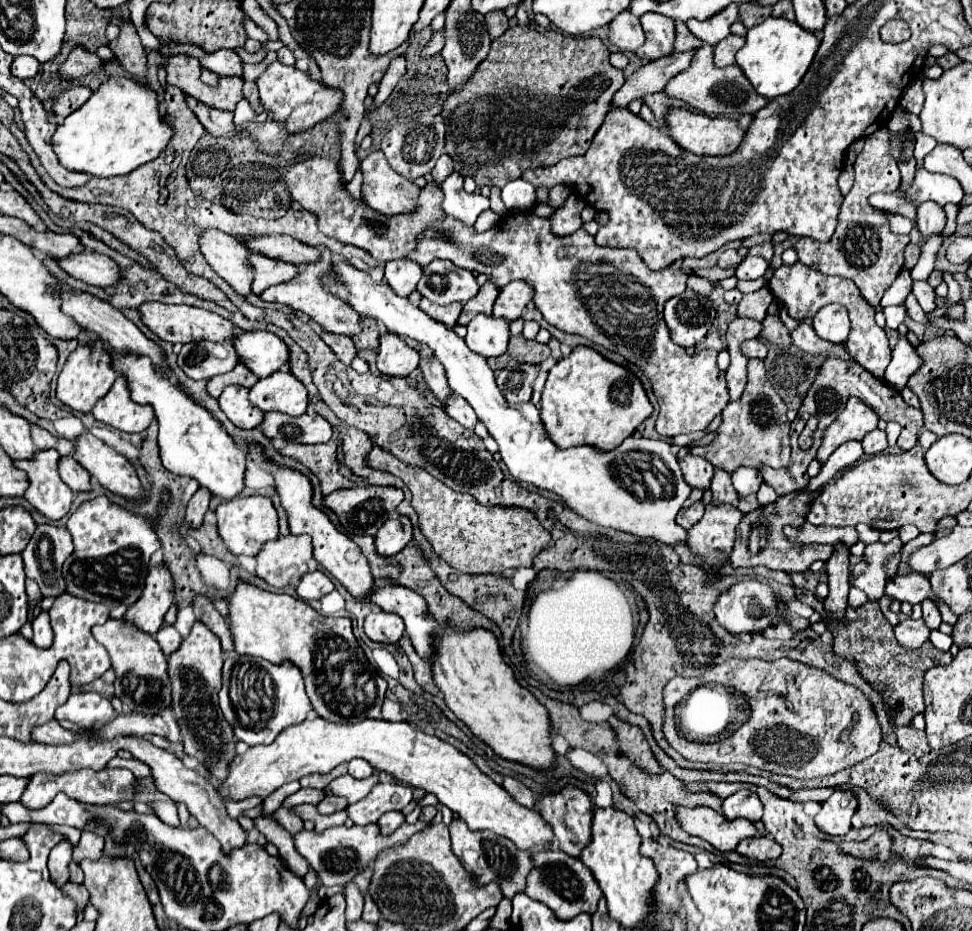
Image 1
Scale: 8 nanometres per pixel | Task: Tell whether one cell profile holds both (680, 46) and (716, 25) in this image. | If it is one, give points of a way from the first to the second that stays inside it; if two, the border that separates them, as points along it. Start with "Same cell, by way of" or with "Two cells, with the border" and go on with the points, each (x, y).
Two cells, with the border (686, 23), (686, 25), (689, 27), (689, 30), (704, 44)

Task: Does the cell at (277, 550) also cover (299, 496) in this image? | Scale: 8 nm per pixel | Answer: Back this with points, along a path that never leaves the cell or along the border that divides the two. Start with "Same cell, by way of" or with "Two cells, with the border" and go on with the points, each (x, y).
Two cells, with the border (291, 534), (306, 534), (310, 536), (310, 539), (312, 539), (314, 558)

